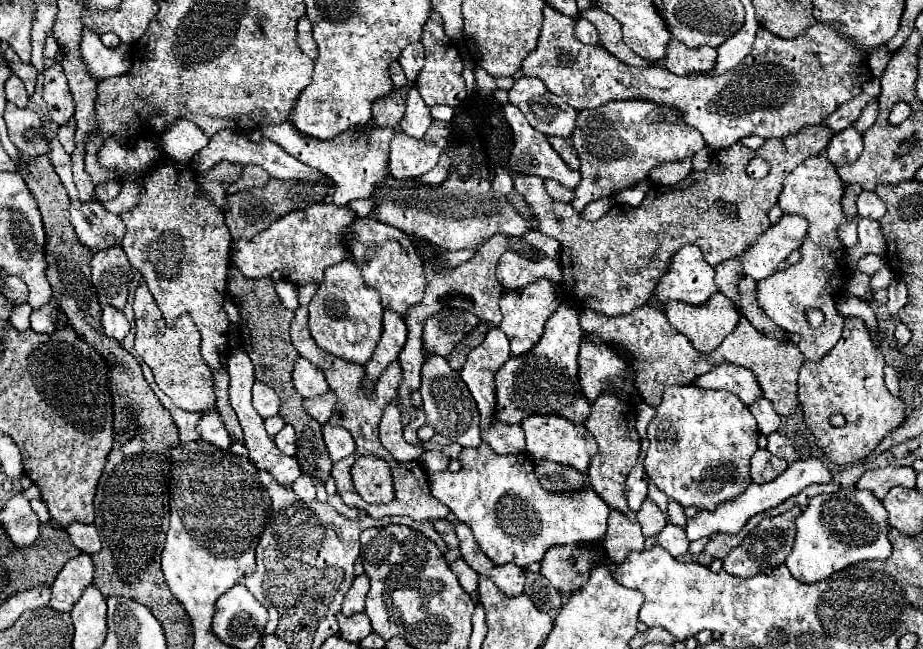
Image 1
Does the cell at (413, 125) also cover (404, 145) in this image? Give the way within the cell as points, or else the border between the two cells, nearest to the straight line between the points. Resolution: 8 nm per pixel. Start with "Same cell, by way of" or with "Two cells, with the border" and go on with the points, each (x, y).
Two cells, with the border (398, 129), (400, 131), (403, 131), (405, 134), (408, 134), (409, 136), (418, 139), (424, 138), (424, 135), (429, 130), (434, 120)

